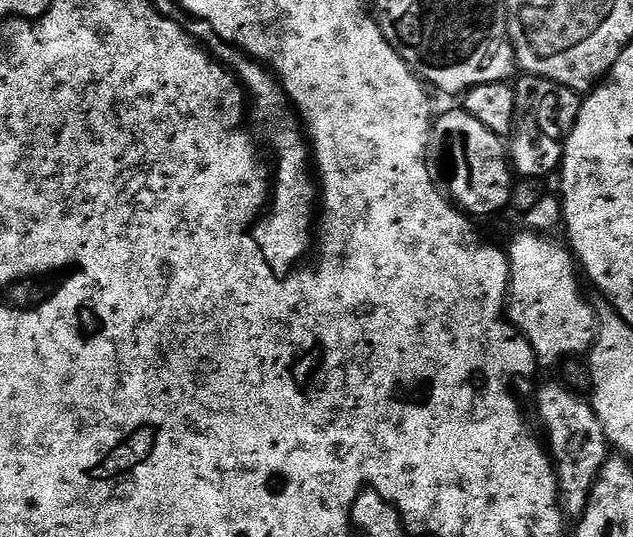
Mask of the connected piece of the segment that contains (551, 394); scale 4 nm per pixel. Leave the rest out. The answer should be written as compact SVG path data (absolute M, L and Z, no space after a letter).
M544 385L536 393L536 417L540 420L543 440L556 467L556 482L560 484L562 505L569 514L579 515L588 505L588 496L596 482L596 476L602 471L606 459L610 456L610 446L602 431L602 423L598 423L598 415L591 404L584 401L576 393L571 393L564 385Z

